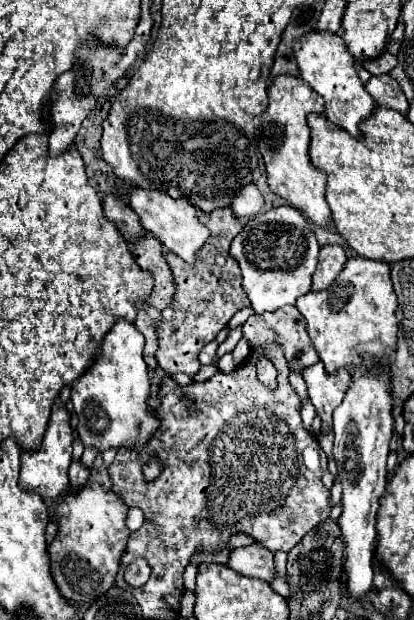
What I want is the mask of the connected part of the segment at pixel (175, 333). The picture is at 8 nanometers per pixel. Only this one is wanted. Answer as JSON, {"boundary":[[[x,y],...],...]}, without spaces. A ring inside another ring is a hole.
{"boundary":[[[231,206],[217,208],[209,214],[197,212],[197,218],[201,224],[209,228],[209,238],[203,244],[203,248],[197,252],[195,264],[187,264],[179,260],[175,254],[167,254],[167,264],[173,272],[175,282],[175,294],[173,302],[161,312],[161,322],[155,326],[157,338],[159,338],[159,350],[155,354],[158,365],[165,370],[165,374],[182,372],[193,378],[199,370],[199,352],[201,348],[215,340],[217,332],[223,330],[231,316],[249,306],[249,298],[241,286],[241,270],[237,260],[229,254],[231,240],[237,236],[237,232],[243,228],[241,222],[235,218]]]}

